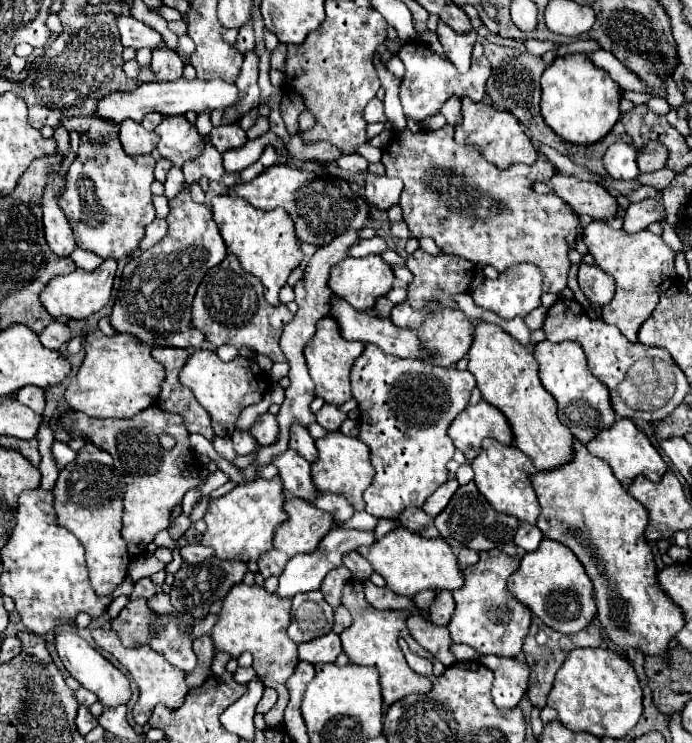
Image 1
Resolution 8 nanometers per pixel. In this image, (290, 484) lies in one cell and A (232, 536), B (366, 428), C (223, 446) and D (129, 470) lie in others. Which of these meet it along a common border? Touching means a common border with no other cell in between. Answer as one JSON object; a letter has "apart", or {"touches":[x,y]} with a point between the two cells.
{"A":{"touches":[282,485]},"B":"apart","C":"apart","D":"apart"}

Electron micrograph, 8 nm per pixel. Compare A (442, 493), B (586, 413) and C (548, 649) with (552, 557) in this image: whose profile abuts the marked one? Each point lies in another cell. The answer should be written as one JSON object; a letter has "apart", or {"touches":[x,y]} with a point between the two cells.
{"A":"apart","B":"apart","C":{"touches":[559,631]}}

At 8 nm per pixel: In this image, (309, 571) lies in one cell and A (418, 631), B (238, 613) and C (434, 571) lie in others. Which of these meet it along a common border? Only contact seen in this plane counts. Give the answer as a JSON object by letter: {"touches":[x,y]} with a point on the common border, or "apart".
{"A":"apart","B":{"touches":[281,596]},"C":{"touches":[365,546]}}

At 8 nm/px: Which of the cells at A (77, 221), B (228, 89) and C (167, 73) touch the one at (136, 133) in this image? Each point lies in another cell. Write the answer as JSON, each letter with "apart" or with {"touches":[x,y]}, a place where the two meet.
{"A":{"touches":[129,153]},"B":{"touches":[130,118]},"C":"apart"}

